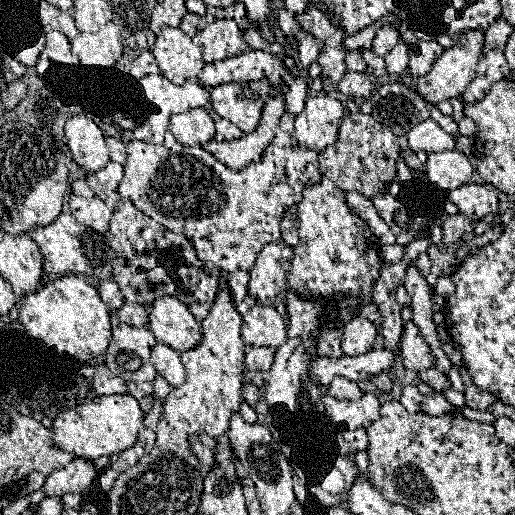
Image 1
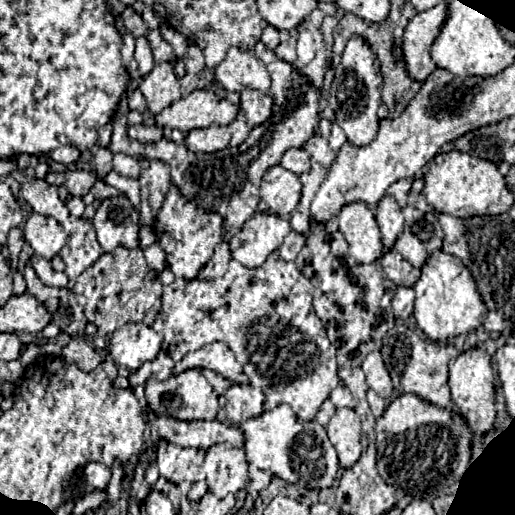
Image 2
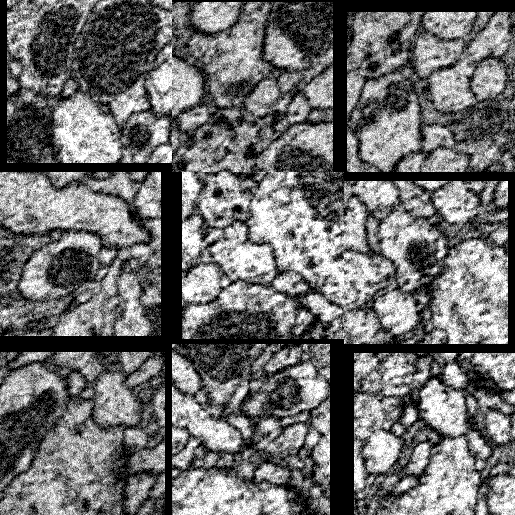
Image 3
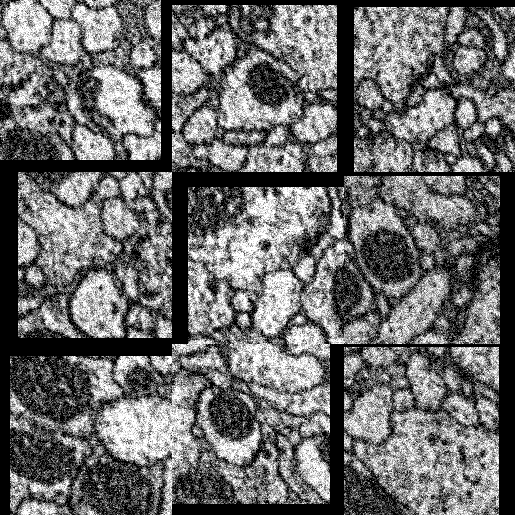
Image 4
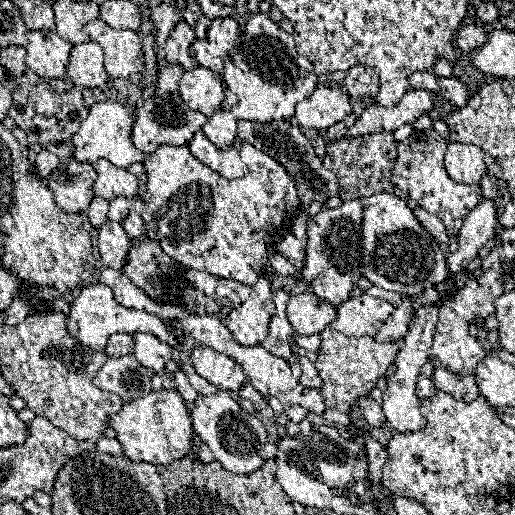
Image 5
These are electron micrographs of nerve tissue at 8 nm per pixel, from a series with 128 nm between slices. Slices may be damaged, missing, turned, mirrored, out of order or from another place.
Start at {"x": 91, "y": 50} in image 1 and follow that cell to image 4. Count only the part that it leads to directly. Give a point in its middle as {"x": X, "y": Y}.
{"x": 101, "y": 27}

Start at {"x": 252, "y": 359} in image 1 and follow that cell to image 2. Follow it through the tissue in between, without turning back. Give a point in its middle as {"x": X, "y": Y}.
{"x": 296, "y": 159}

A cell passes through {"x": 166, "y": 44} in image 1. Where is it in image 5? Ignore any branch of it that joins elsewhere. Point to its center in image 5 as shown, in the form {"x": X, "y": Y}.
{"x": 199, "y": 89}

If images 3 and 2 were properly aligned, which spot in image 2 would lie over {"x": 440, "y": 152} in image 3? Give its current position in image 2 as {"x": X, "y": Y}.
{"x": 240, "y": 471}

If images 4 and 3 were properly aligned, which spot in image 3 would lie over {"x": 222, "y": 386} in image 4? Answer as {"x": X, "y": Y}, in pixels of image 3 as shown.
{"x": 104, "y": 247}

